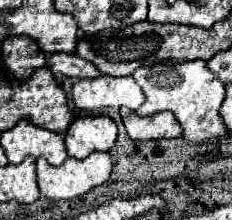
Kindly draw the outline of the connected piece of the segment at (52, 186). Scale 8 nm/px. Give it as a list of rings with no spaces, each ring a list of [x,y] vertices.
[[[93,151],[85,159],[67,157],[59,167],[37,159],[37,183],[41,193],[53,201],[73,199],[105,183],[111,169],[113,163],[107,151]]]

